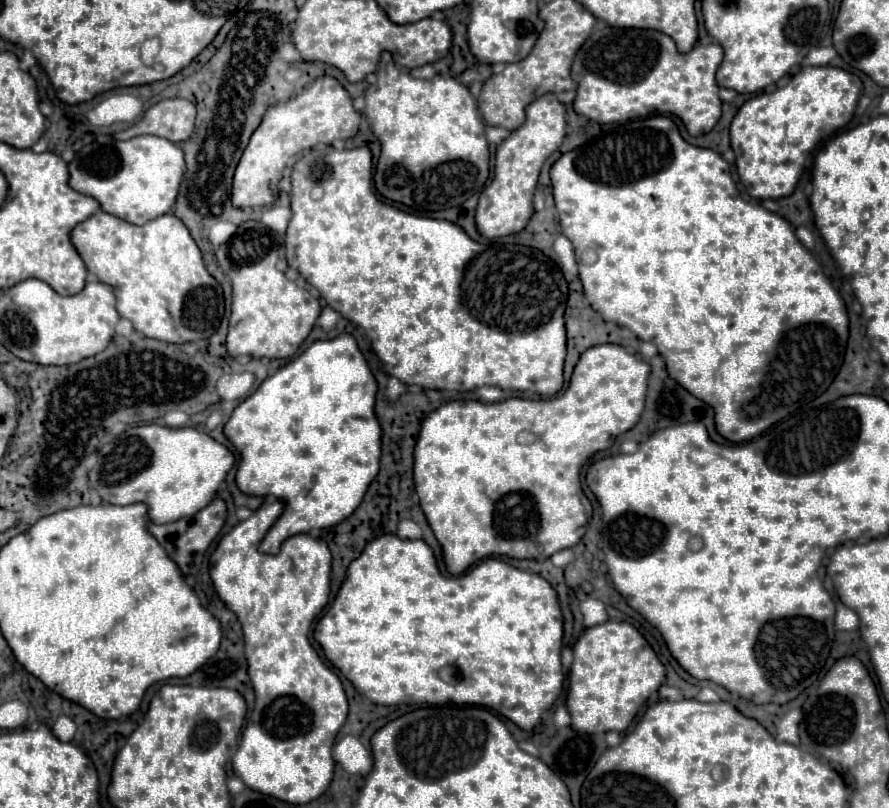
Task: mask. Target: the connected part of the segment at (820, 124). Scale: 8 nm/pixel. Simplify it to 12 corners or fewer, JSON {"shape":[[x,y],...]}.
{"shape":[[806,66],[750,98],[730,144],[752,198],[784,198],[854,116],[862,80]]}

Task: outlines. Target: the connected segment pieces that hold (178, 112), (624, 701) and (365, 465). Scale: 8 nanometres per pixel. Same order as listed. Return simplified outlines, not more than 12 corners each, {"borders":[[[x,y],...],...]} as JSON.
{"borders":[[[160,100],[116,140],[140,134],[184,142],[194,132],[196,106]],[[632,624],[574,644],[572,728],[624,732],[664,664]],[[318,340],[224,434],[244,494],[286,502],[260,544],[346,520],[378,476],[378,382]]]}

